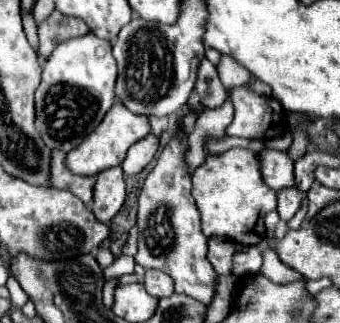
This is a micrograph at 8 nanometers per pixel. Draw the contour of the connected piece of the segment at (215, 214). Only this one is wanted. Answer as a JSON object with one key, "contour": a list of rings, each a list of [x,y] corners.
{"contour":[[[230,149],[218,157],[208,157],[192,175],[192,197],[200,211],[202,233],[206,237],[230,237],[240,245],[258,245],[262,235],[256,233],[258,219],[266,217],[266,213],[276,209],[276,191],[270,189],[260,173],[260,159],[252,149]]]}

